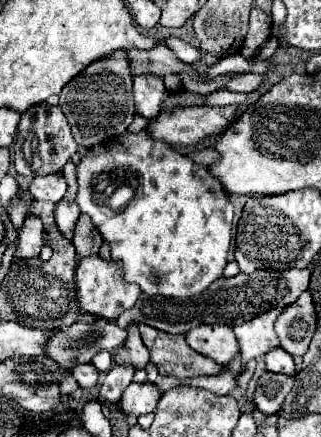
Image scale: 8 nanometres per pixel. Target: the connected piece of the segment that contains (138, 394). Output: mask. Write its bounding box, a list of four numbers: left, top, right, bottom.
[119,382,161,416]

